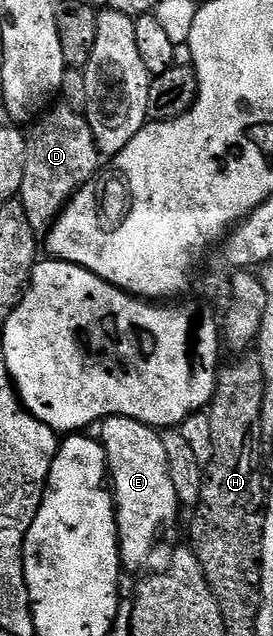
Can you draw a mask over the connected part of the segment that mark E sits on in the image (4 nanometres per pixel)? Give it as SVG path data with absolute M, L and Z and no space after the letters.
M111 415L101 424L100 430L118 516L118 555L127 572L138 571L149 557L162 526L172 522L180 512L176 489L168 473L168 457L164 453L161 434L147 423Z

